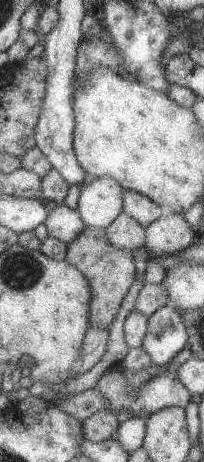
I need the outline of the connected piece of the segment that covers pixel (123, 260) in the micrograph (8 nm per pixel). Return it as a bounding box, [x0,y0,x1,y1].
[65,226,135,328]

